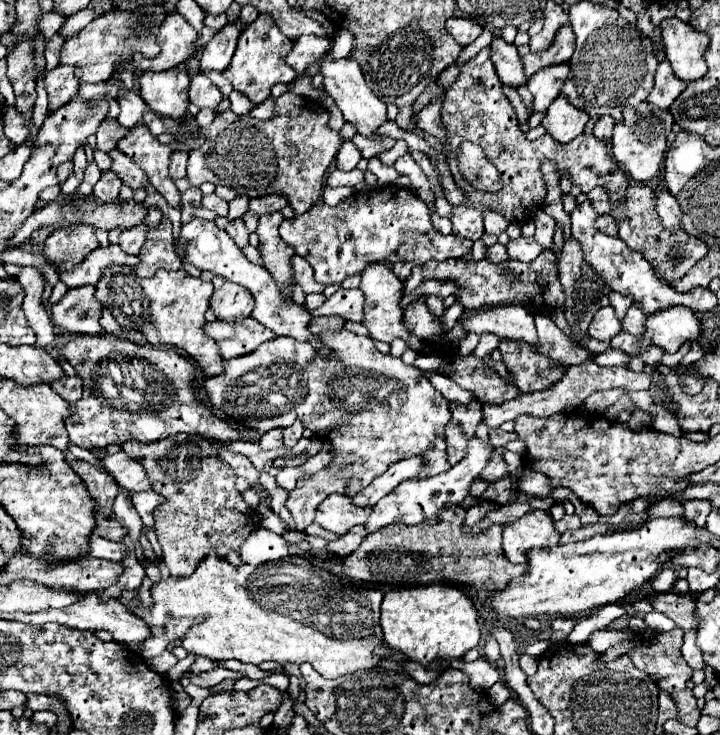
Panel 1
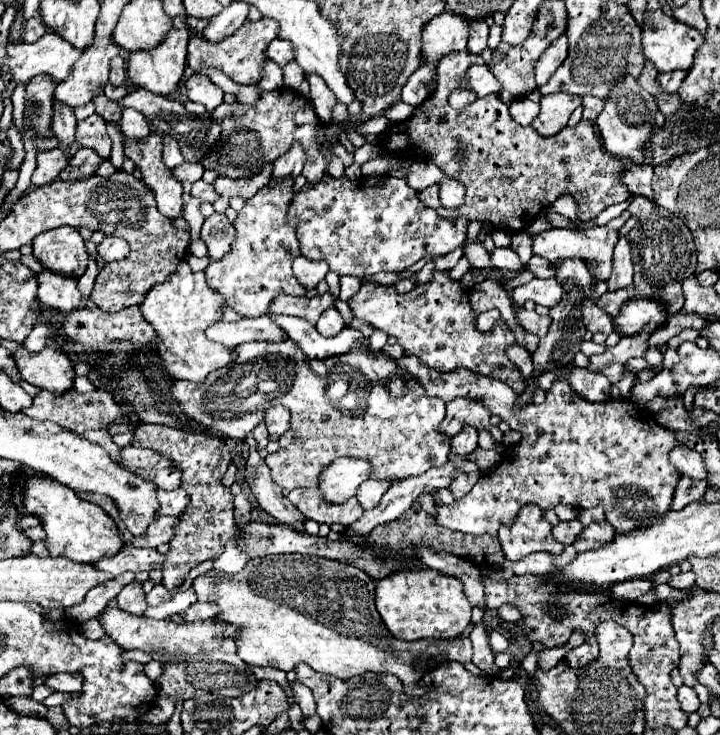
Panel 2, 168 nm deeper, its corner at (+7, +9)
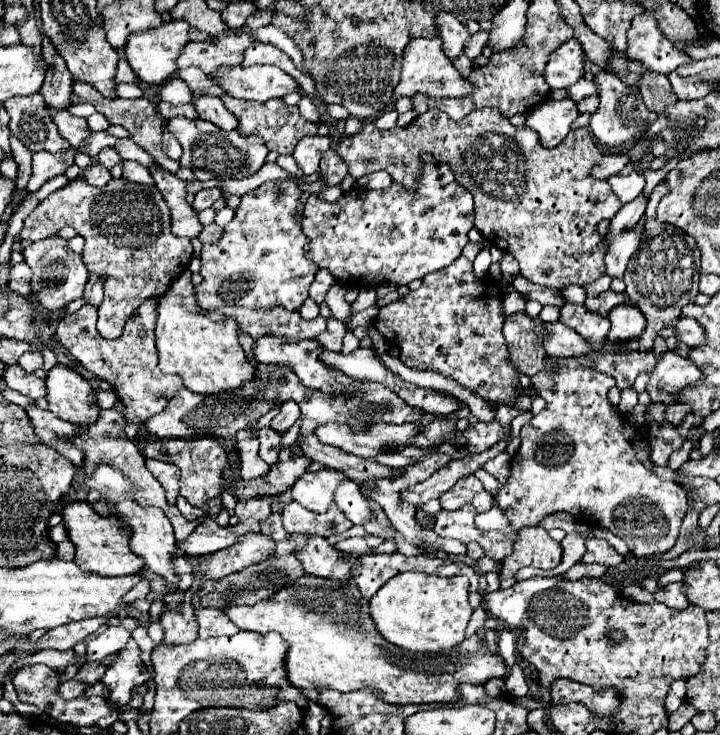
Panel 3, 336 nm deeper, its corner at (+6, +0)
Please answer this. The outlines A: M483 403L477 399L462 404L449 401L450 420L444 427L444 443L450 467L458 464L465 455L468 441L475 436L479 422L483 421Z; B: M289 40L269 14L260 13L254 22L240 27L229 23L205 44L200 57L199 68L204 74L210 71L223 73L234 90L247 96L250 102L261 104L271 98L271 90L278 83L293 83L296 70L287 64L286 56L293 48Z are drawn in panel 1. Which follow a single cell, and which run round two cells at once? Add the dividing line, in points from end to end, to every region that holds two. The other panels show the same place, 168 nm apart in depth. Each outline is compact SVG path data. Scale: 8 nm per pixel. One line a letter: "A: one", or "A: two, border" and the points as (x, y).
A: one
B: two, border (243, 27), (237, 37), (233, 56), (223, 72)

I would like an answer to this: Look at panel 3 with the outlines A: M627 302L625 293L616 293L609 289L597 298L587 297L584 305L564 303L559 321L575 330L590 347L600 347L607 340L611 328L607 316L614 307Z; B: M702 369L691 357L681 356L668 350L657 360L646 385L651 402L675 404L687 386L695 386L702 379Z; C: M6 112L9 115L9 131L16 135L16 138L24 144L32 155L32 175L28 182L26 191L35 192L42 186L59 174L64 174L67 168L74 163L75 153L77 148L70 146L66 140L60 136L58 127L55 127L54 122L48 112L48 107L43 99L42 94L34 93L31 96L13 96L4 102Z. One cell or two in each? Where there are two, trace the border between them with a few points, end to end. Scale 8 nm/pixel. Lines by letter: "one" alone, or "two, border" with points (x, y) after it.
A: two, border (584, 305), (591, 311), (606, 317)
B: one
C: two, border (71, 147), (61, 152), (41, 150), (33, 153)

